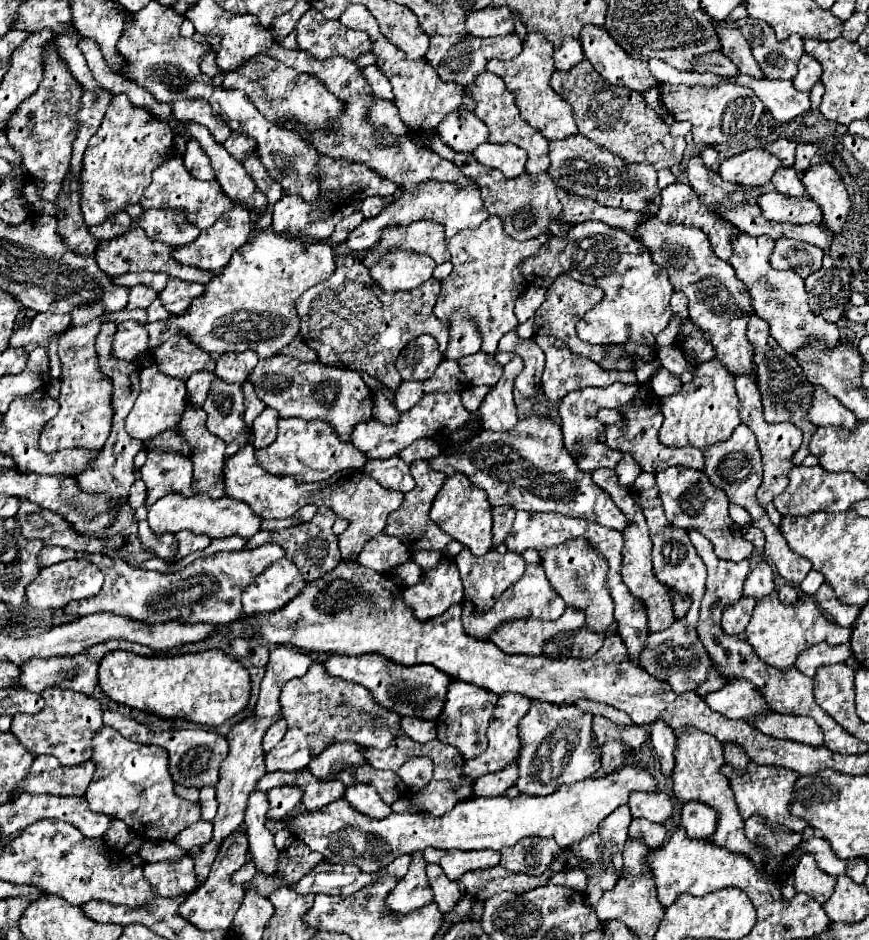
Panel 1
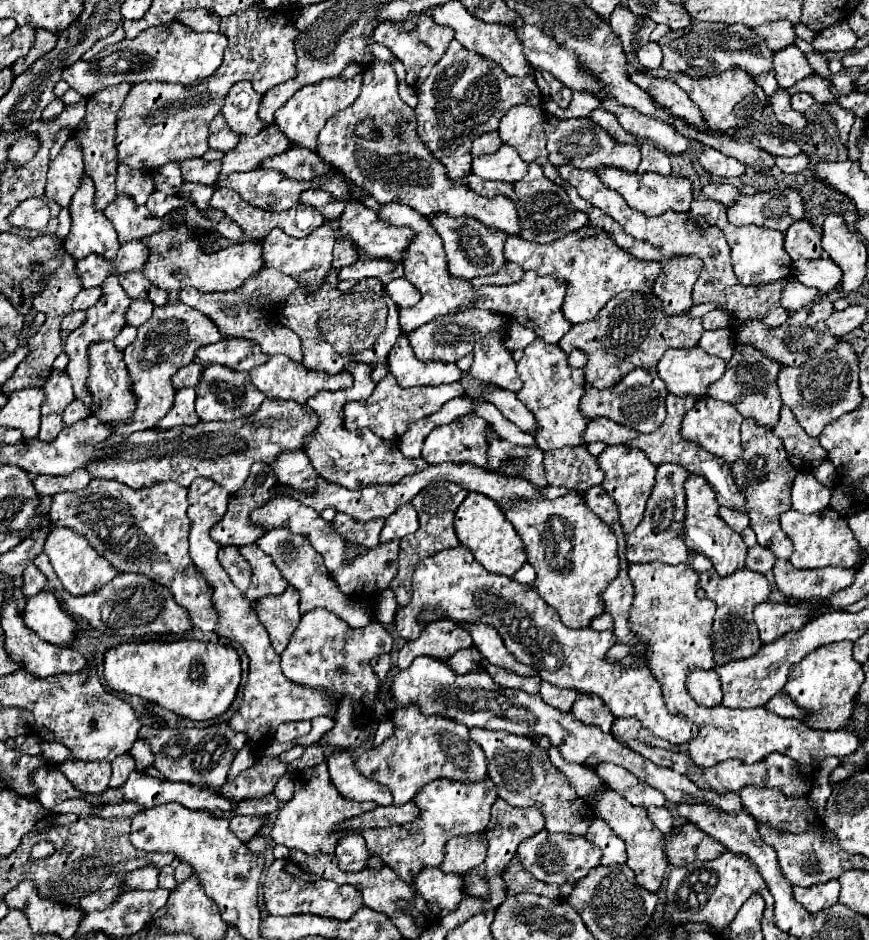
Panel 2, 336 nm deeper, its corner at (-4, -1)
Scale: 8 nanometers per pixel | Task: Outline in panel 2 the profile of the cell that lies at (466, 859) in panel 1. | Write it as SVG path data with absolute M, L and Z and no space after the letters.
M462 835L450 839L444 847L444 861L440 869L444 873L458 873L466 875L468 871L476 869L486 859L486 835Z

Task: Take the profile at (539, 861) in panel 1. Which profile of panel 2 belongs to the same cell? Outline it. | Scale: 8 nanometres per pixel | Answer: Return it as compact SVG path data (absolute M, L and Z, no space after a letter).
M546 829L524 839L524 843L520 843L516 857L520 861L520 865L538 881L544 883L556 883L556 885L564 885L564 883L576 883L578 879L582 879L592 867L600 865L600 849L586 841L584 837L576 837L576 835L568 835L568 833L548 833Z

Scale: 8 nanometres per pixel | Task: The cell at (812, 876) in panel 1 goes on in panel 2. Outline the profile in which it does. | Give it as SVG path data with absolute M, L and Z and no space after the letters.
M836 879L810 887L794 887L794 899L810 913L818 913L834 905L838 901L838 893L840 893L840 885Z

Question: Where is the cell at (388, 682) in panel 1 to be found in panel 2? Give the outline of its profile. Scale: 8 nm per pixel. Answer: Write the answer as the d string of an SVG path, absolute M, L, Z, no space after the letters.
M416 657L410 667L406 669L394 669L390 677L390 695L394 699L394 709L406 707L406 705L418 705L422 715L438 715L444 719L452 719L456 723L462 723L466 727L486 727L494 731L506 731L514 735L548 735L550 743L554 747L560 747L562 759L570 763L578 763L584 767L596 767L598 763L614 763L620 767L626 767L630 773L634 773L638 779L646 781L654 789L662 791L668 801L672 803L700 803L708 801L720 807L722 811L740 811L740 797L738 793L732 795L716 795L714 791L698 789L688 775L676 773L666 767L658 767L652 761L644 759L640 753L632 751L630 747L616 743L610 733L602 733L598 727L584 725L572 717L572 713L556 711L554 707L546 705L540 695L528 695L524 691L512 691L512 689L500 689L494 679L488 673L470 673L470 675L456 675L450 671L444 661L432 659L432 657Z

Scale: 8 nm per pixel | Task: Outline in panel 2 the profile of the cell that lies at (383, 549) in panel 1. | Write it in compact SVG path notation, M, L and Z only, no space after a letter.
M406 503L404 507L396 509L396 513L392 513L382 531L380 531L380 543L388 543L392 539L402 539L410 533L418 531L418 515L414 511L414 507L410 503Z

